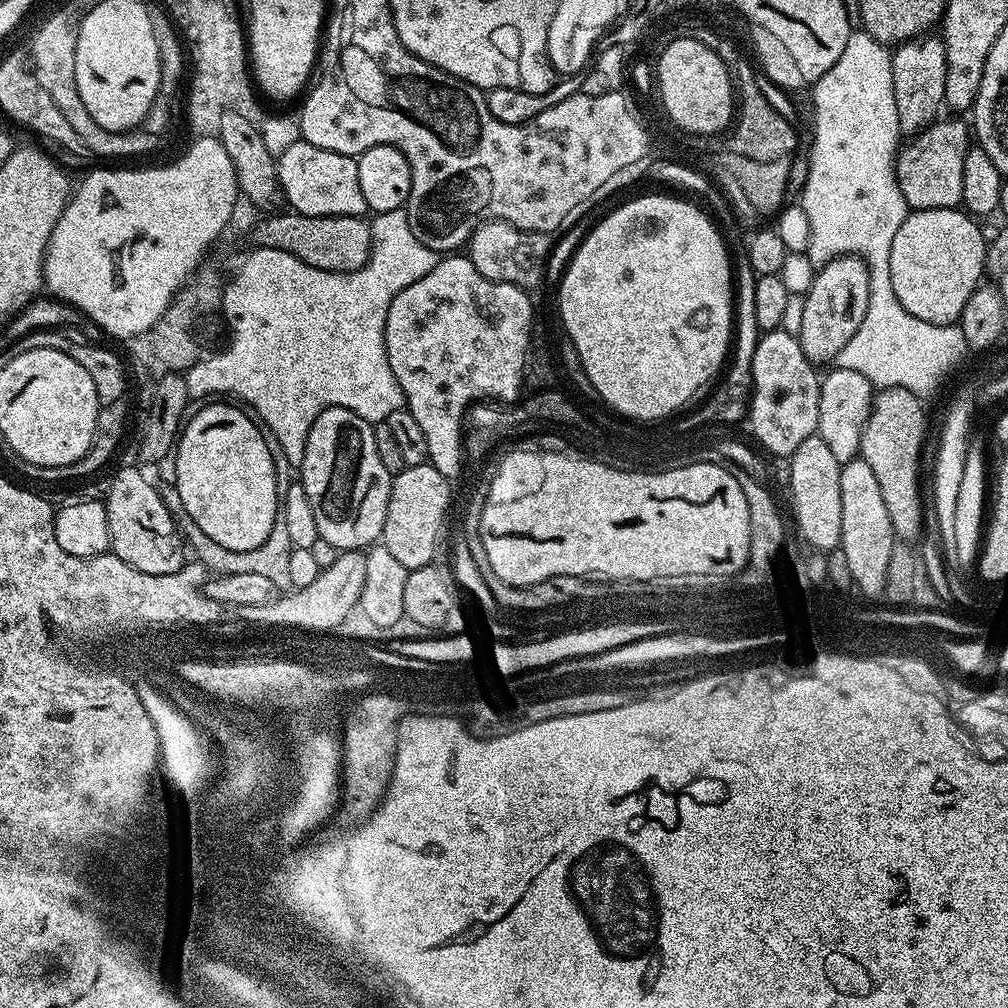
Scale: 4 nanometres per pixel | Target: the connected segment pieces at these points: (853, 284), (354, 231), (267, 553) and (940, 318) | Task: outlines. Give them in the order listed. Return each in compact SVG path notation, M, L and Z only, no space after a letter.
M837 256L823 265L808 288L808 297L800 308L800 332L798 339L806 358L813 365L821 366L835 361L836 355L858 334L862 318L866 318L866 306L870 302L870 278L868 268L858 256Z
M284 210L281 216L260 220L254 228L255 243L261 248L286 250L306 266L327 272L353 272L367 262L372 252L372 225L364 216L302 216Z
M280 484L276 488L276 504L274 525L270 528L268 538L262 542L258 547L248 551L234 551L227 550L226 547L221 546L213 536L209 536L204 532L204 528L198 527L198 521L190 516L184 516L182 520L183 527L189 528L189 532L185 533L185 541L189 547L194 548L199 558L205 562L206 565L216 569L220 574L232 573L255 573L262 574L267 577L280 592L289 591L292 588L291 580L289 577L289 561L290 553L293 550L292 543L290 542L290 534L287 533L286 525L286 490L287 485Z
M935 208L909 211L906 222L898 226L894 246L890 246L890 282L894 282L898 302L902 302L914 318L922 318L922 322L931 324L956 324L959 321L966 302L970 302L970 294L980 287L986 272L986 236L984 240L975 223L979 224L960 208Z

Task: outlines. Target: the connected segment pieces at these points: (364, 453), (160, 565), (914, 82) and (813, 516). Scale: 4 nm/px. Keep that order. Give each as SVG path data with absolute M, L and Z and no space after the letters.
M345 408L322 410L314 426L310 426L298 475L298 482L306 490L306 498L310 498L310 510L314 510L314 522L321 540L330 542L330 546L337 550L364 550L383 537L393 473L388 472L386 466L382 466L382 458L378 458L376 430L367 420Z
M124 468L113 478L106 495L106 507L110 522L111 555L122 558L122 562L134 566L134 570L142 574L174 574L185 567L186 544L181 529L170 510L166 510L160 488L152 485L138 469Z
M925 34L915 40L905 40L892 52L892 73L900 130L905 137L911 138L930 127L941 115L940 108L945 107L946 50L943 39L936 34Z
M817 434L806 438L798 450L787 461L788 484L792 487L792 512L805 545L813 544L813 549L828 554L831 548L839 549L842 538L842 482L841 465L830 451L830 446L822 442Z

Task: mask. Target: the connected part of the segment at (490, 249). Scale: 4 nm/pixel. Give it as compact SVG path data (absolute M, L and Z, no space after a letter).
M486 220L476 225L466 245L466 255L473 266L486 278L503 284L513 284L525 290L533 290L545 283L545 268L551 254L553 241L549 233L527 232L507 224L504 220Z

